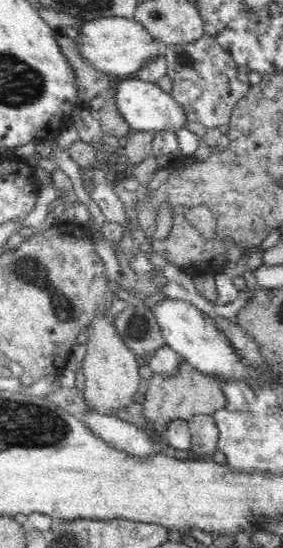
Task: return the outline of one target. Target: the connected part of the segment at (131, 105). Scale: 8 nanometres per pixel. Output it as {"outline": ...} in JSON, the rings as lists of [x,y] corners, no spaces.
{"outline":[[[127,77],[126,80],[115,82],[112,90],[114,104],[118,112],[135,131],[153,130],[175,131],[183,128],[188,122],[185,110],[172,94],[165,93],[157,84],[140,80],[137,77]]]}

